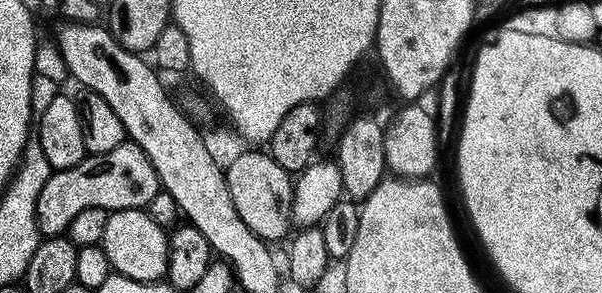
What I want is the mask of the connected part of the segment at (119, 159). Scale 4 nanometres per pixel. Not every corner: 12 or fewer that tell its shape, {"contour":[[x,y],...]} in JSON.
{"contour":[[128,139],[50,172],[42,238],[68,234],[87,207],[145,209],[162,190]]}

